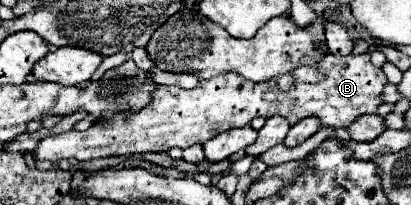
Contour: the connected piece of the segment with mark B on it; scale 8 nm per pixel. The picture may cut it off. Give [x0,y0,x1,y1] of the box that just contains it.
[33,54,387,164]

